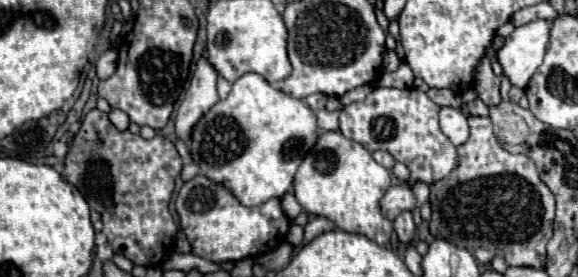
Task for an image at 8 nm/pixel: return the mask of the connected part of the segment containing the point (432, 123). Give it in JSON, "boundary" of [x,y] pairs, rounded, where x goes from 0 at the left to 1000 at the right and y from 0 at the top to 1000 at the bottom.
{"boundary":[[[649,318],[631,361],[611,368],[590,397],[587,469],[597,498],[621,513],[638,549],[670,542],[683,578],[697,585],[711,621],[708,671],[721,657],[746,671],[794,592],[791,534],[760,462],[760,397],[763,383],[721,318]]]}

